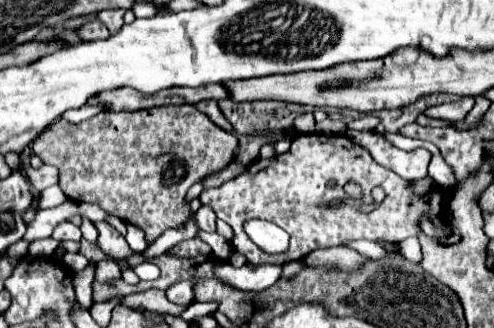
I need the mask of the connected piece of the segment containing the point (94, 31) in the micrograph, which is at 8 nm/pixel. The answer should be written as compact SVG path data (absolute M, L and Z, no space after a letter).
M98 20L86 22L78 32L80 32L80 38L82 40L102 40L102 38L108 38L110 36L108 28L102 22L98 22Z

